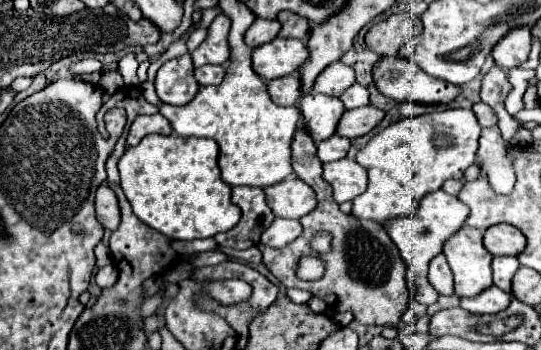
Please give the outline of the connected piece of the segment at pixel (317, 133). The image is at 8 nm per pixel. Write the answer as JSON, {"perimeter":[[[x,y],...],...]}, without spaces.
{"perimeter":[[[312,89],[306,95],[302,95],[298,107],[304,115],[306,131],[316,143],[334,135],[336,125],[346,111],[338,97],[320,95],[320,93],[314,93]]]}

